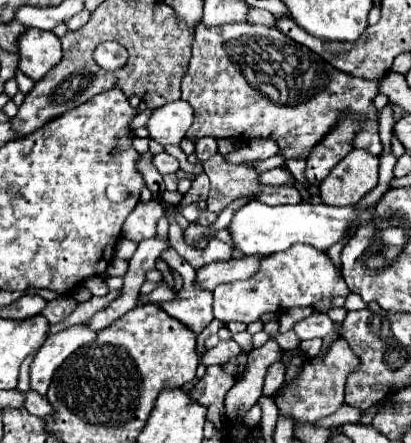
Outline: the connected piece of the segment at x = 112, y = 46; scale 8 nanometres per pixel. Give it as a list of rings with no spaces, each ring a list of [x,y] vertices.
[[[103,42],[101,46],[97,46],[93,58],[99,62],[101,68],[117,70],[117,68],[125,66],[127,50],[121,44],[117,44],[117,42]]]

